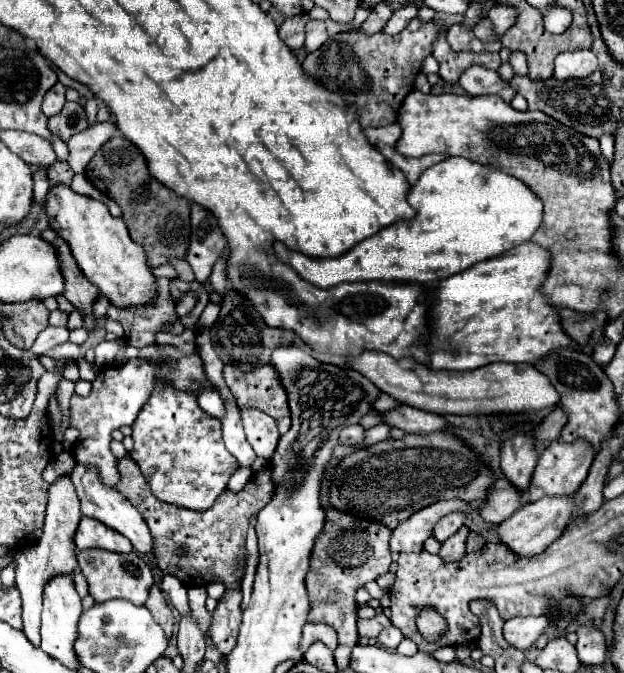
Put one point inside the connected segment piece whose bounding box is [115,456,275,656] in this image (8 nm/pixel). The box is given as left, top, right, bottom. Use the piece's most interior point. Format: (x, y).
(197, 548)

